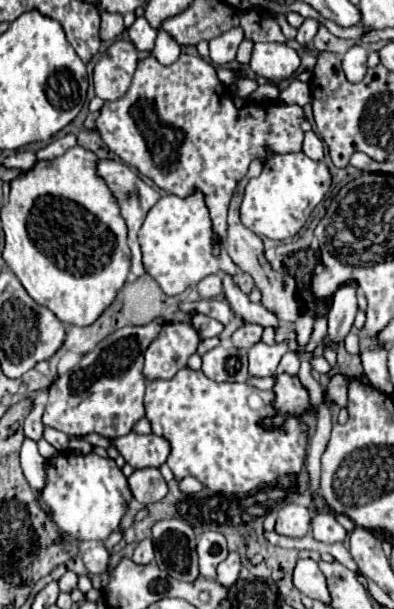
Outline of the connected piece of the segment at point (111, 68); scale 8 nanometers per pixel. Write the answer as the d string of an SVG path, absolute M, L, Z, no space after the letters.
M114 41L94 67L94 89L104 101L124 97L136 71L138 51L130 41Z

